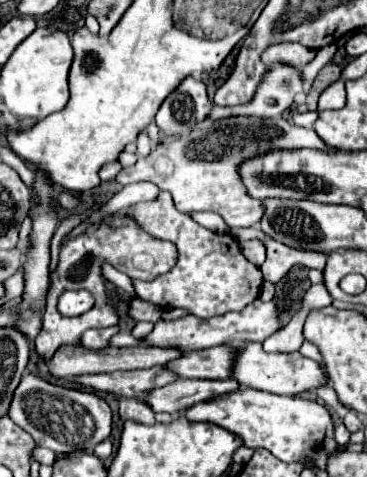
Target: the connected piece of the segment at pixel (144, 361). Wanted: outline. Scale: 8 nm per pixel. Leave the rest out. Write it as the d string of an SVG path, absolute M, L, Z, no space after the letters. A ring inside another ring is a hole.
M66 345L66 347L60 347L56 351L56 355L52 355L52 359L42 361L42 363L48 367L50 375L70 379L70 377L86 375L86 373L112 373L112 371L126 371L126 369L150 369L154 365L166 365L168 361L172 361L176 357L180 357L180 351L176 351L176 349L158 349L158 347L84 349L84 347L78 347L78 345Z

